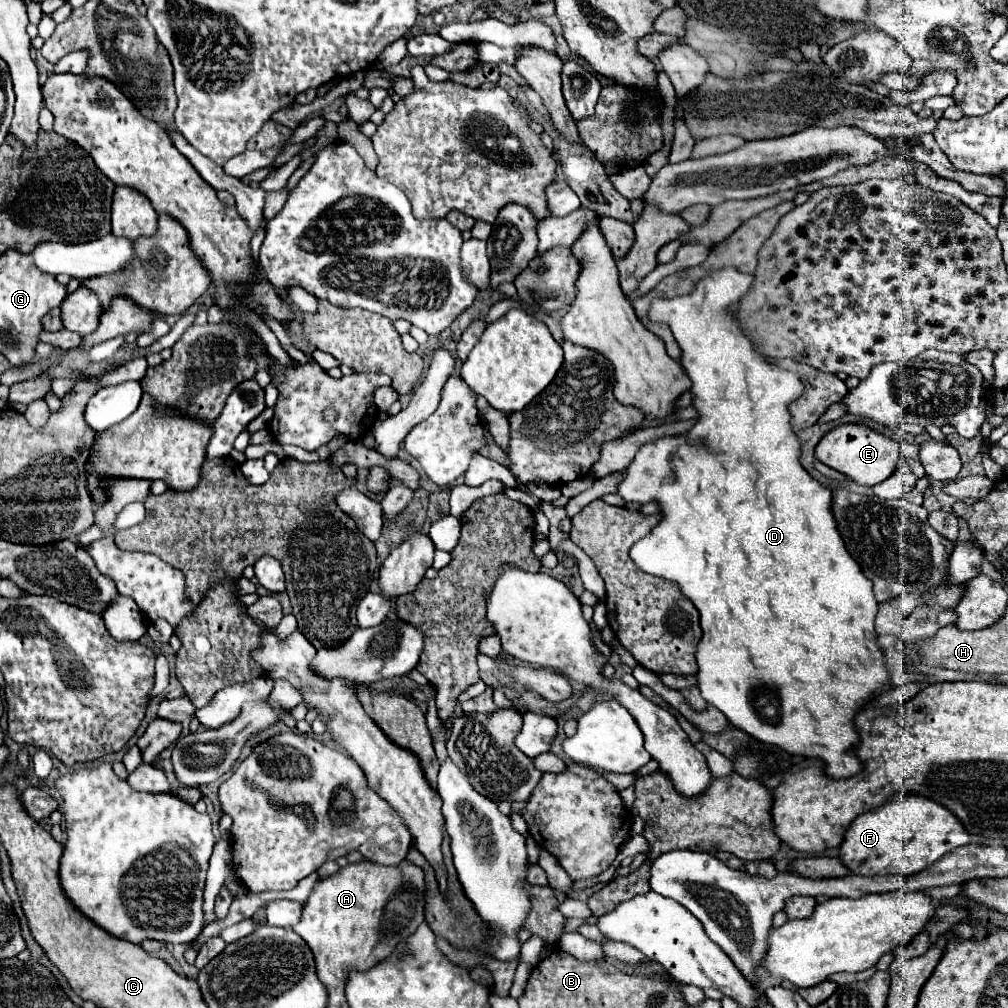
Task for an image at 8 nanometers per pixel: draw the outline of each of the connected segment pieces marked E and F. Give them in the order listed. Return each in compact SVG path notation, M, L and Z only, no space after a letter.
M845 423L831 429L819 441L819 445L815 447L815 457L821 463L833 467L835 471L847 475L855 483L873 487L895 473L895 467L899 467L899 461L901 461L901 445L895 439L885 437L883 433L863 423Z
M893 795L887 805L859 815L847 829L839 849L841 861L855 875L913 875L947 855L947 851L969 843L969 839L971 835L963 831L963 823L947 807L939 807L923 795Z

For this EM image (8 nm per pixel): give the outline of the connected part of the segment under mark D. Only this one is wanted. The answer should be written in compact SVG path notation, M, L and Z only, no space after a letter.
M721 267L721 269L709 271L705 277L697 279L693 291L687 295L679 295L679 297L671 297L671 299L669 297L653 299L647 317L653 323L665 323L673 331L673 335L681 347L679 363L691 379L689 391L693 395L693 407L697 409L699 417L697 417L697 423L687 433L683 433L679 439L661 437L661 439L643 443L639 447L635 459L631 461L631 465L623 471L623 479L617 487L617 493L623 497L625 503L637 503L637 505L657 503L659 505L661 521L641 541L637 541L631 547L629 557L641 571L677 583L679 591L697 607L697 611L701 615L701 629L703 629L703 637L699 641L699 651L697 651L697 663L699 663L697 677L699 677L699 689L701 689L703 699L709 705L717 707L729 719L729 723L733 727L749 733L751 737L755 737L763 743L777 745L791 755L819 757L827 763L825 771L829 777L845 779L845 777L857 775L861 771L859 769L861 763L855 757L855 751L851 751L859 741L859 735L853 729L853 717L855 717L857 709L873 697L873 691L881 689L889 679L889 673L883 667L883 657L881 657L881 649L877 645L877 633L873 627L879 603L873 595L873 583L861 573L861 567L855 563L855 559L851 559L849 551L843 547L843 539L839 535L835 515L831 511L833 491L825 489L819 481L815 481L799 463L801 445L799 445L799 437L795 435L795 431L791 427L791 413L789 413L789 405L803 395L803 383L801 383L799 375L793 371L785 371L777 365L771 365L763 355L759 355L759 351L755 351L755 345L751 343L751 339L747 339L747 335L743 335L743 327L739 327L739 323L735 323L735 311L731 305L739 305L739 299L743 299L743 295L751 289L753 279L755 279L753 275L741 273L735 267Z

